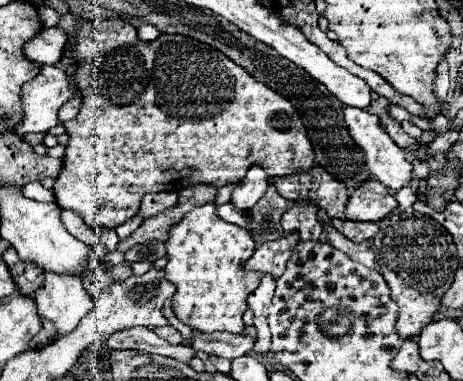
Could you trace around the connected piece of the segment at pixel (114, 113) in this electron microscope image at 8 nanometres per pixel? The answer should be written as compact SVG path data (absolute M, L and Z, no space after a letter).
M120 18L104 20L96 26L94 34L88 34L88 26L82 26L78 32L78 44L74 50L74 56L78 60L78 72L76 72L76 86L82 92L84 100L80 106L80 112L74 120L66 122L66 132L70 134L70 142L66 146L64 154L64 166L62 172L56 178L54 184L54 196L56 202L66 208L80 214L90 226L96 228L116 228L124 224L128 218L132 218L140 210L142 196L148 192L180 192L182 188L196 186L196 184L208 184L208 186L226 186L226 184L238 184L246 176L248 168L258 164L266 170L268 178L278 176L290 176L298 172L308 172L314 166L314 150L308 140L306 128L296 112L296 108L278 92L270 90L262 82L254 80L246 70L242 70L238 64L234 64L230 58L226 58L222 52L216 52L208 46L202 46L200 42L188 40L184 36L162 36L154 42L140 42L136 28Z

